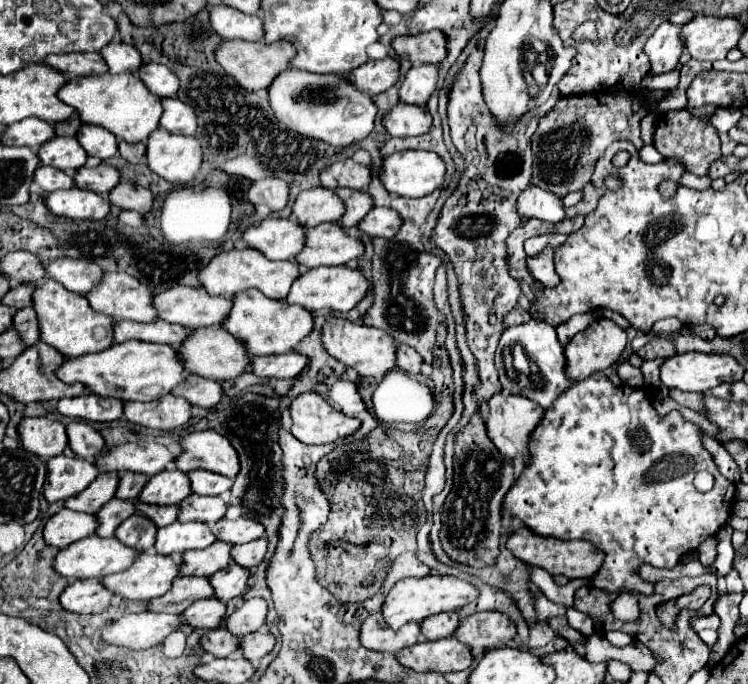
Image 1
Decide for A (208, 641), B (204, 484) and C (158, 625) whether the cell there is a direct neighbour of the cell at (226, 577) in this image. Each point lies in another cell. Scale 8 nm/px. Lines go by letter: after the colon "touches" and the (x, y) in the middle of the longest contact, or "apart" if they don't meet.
A: apart
B: apart
C: apart

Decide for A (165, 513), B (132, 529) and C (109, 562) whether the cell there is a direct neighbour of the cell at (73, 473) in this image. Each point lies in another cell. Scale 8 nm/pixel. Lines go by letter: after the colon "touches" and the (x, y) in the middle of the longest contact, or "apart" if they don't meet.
A: apart
B: apart
C: apart

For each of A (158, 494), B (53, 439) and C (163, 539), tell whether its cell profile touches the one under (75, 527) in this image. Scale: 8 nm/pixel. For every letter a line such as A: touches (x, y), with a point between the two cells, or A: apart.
A: apart
B: apart
C: apart

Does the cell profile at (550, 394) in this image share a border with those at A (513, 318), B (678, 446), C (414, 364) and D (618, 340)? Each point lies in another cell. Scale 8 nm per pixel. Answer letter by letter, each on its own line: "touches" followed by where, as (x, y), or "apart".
A: touches (518, 324)
B: touches (560, 394)
C: apart
D: touches (564, 366)

